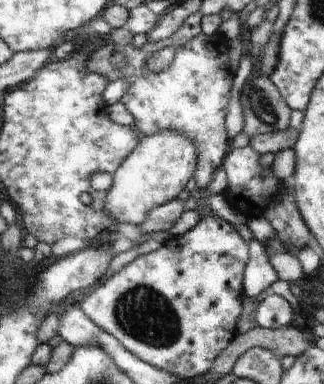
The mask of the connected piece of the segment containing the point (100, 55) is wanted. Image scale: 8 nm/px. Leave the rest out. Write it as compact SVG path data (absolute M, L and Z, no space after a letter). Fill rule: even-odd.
M202 32L198 33L196 36L189 38L185 41L176 41L171 42L170 38L165 40L165 43L171 45L174 48L176 56L174 62L166 69L160 72L154 72L147 66L147 60L155 53L163 48L164 42L163 41L156 41L154 43L146 42L140 48L136 48L132 43L127 44L121 48L114 46L113 44L106 44L98 48L96 51L89 55L89 59L87 60L85 68L93 73L98 73L102 76L107 76L107 79L110 81L115 81L116 79L124 79L127 82L127 89L125 95L121 98L121 101L125 104L126 110L131 112L131 115L134 119L133 126L137 128L144 136L155 135L157 132L162 131L181 131L184 133L191 141L195 144L195 149L199 152L199 166L198 170L195 172L194 178L197 180L197 187L198 188L207 188L208 184L210 184L211 180L214 176L214 171L217 168L220 168L220 164L222 164L222 160L224 160L224 156L226 156L226 152L228 152L228 135L226 132L226 123L225 118L229 109L229 100L228 96L230 96L230 90L232 90L232 72L230 72L230 68L228 68L228 58L224 56L226 54L226 47L228 47L228 39L222 35L221 33L214 33L213 35L208 36ZM120 50L126 57L127 57L127 64L124 68L115 68L110 62L110 57L114 52Z

